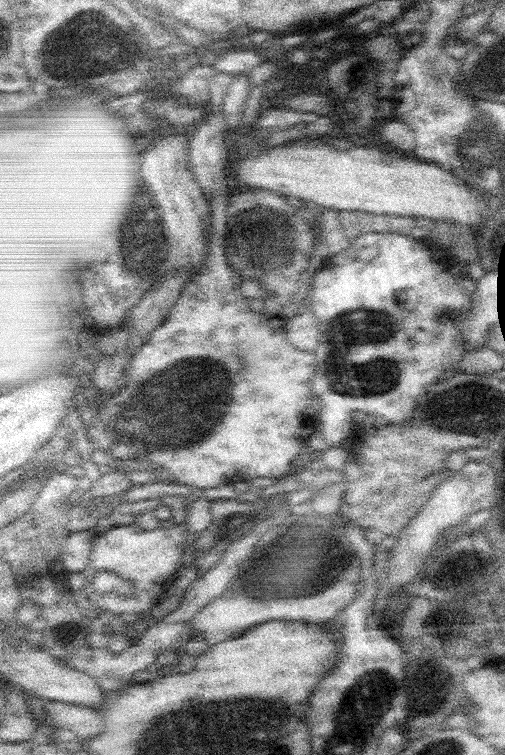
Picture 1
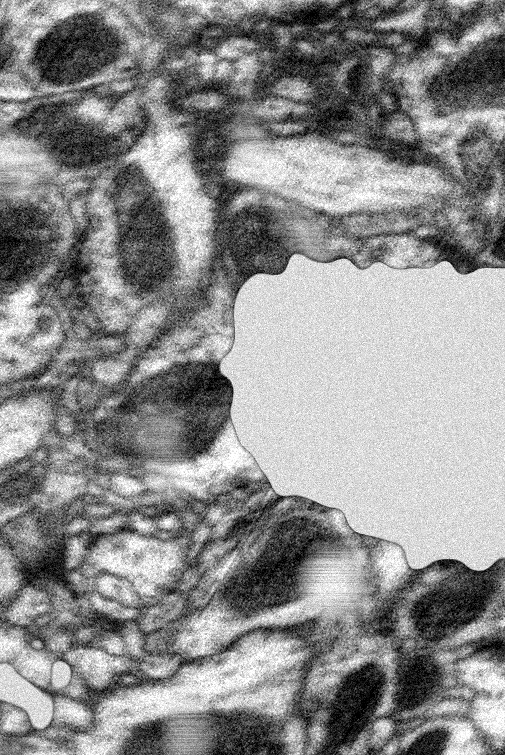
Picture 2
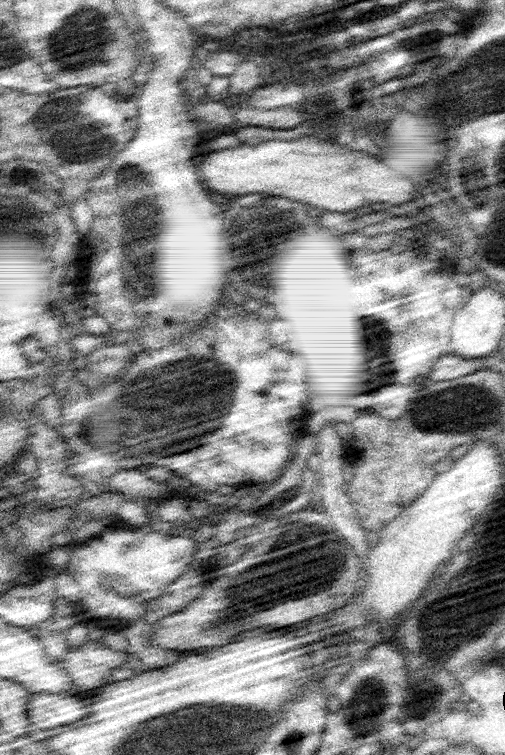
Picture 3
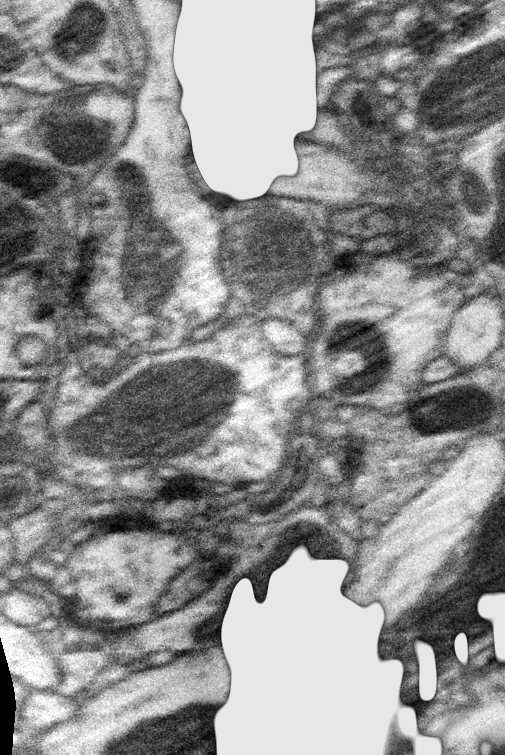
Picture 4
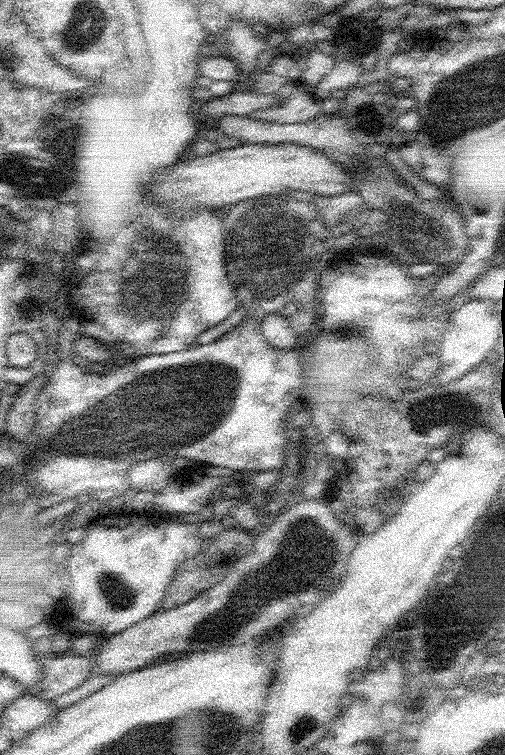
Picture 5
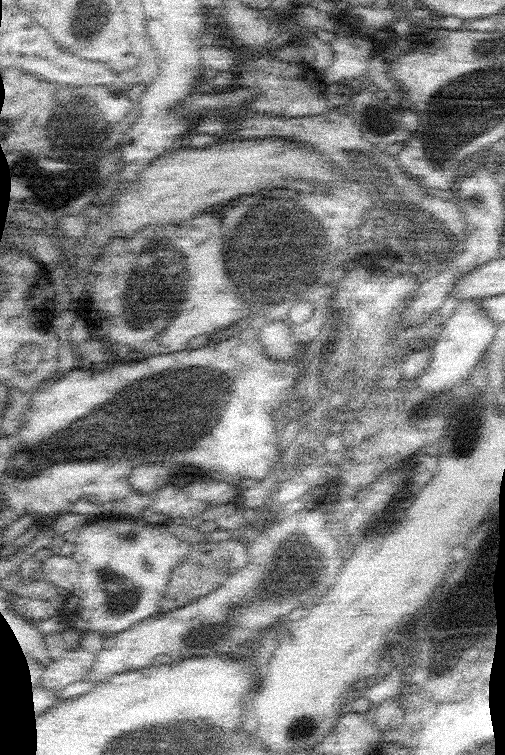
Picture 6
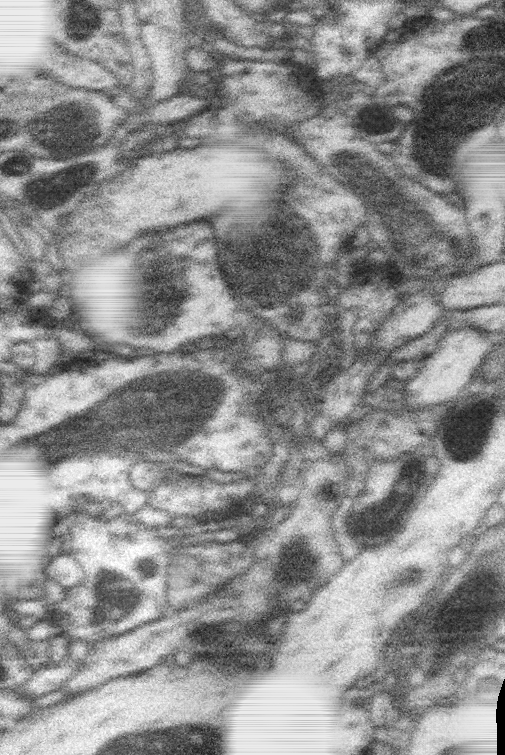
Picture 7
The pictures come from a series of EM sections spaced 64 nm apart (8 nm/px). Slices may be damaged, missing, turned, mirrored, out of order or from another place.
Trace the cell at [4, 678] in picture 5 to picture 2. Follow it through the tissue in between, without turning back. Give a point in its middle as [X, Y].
[16, 718]

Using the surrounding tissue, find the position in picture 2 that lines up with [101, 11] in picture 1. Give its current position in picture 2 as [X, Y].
[96, 13]

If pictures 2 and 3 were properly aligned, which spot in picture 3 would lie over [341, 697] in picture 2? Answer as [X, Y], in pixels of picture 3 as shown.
[352, 699]

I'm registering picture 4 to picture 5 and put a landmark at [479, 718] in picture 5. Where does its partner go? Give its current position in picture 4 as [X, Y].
[476, 723]

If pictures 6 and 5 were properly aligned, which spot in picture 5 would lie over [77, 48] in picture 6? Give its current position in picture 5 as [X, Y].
[73, 52]

